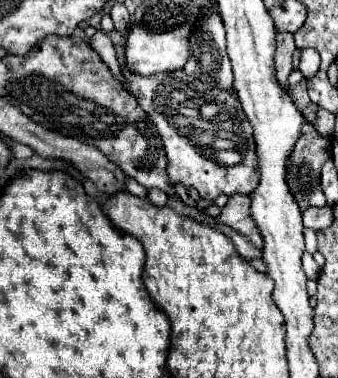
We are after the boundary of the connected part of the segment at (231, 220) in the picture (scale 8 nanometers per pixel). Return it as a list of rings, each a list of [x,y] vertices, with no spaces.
[[[231,196],[227,206],[221,210],[219,220],[243,234],[255,248],[263,248],[263,240],[259,238],[259,230],[255,228],[251,216],[249,216],[251,198],[249,196]]]

